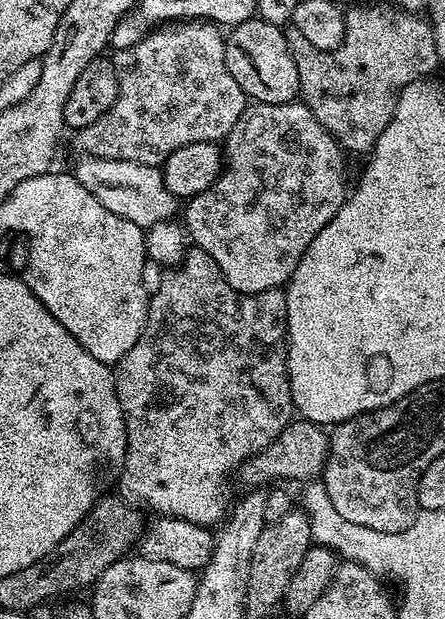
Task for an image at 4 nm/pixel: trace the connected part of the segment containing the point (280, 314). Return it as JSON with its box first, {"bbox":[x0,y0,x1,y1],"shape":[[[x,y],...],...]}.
{"bbox":[115,259,294,528],"shape":[[[212,259],[208,262],[208,266],[200,266],[200,270],[180,270],[180,310],[164,310],[160,318],[164,318],[164,322],[160,322],[160,334],[145,334],[148,342],[152,342],[152,338],[160,338],[160,350],[156,350],[156,358],[148,362],[148,370],[152,370],[152,374],[115,374],[121,387],[132,386],[133,396],[140,398],[136,402],[137,410],[131,404],[124,407],[124,419],[128,429],[128,451],[124,469],[118,474],[120,478],[118,494],[128,505],[143,508],[145,511],[153,510],[151,512],[153,515],[181,518],[199,526],[212,528],[225,517],[230,506],[228,477],[232,473],[233,477],[253,454],[260,454],[266,450],[294,418],[292,389],[288,379],[288,295],[280,288],[257,294],[239,294],[234,288],[230,288],[218,264],[214,264]]]}

